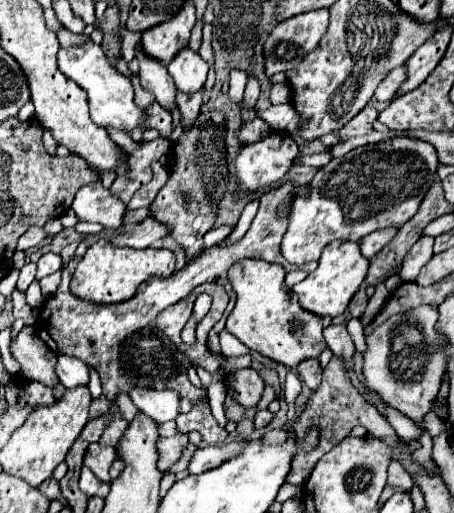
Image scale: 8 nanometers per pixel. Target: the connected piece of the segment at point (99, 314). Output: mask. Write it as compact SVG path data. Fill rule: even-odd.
M293 181L281 183L279 187L273 187L271 191L261 195L259 211L257 211L249 231L243 235L243 239L239 239L237 243L231 243L231 245L213 245L213 247L203 249L203 255L191 259L191 263L187 263L181 271L175 271L167 279L147 279L147 283L143 283L143 287L139 287L139 291L131 299L127 299L127 303L101 305L101 303L87 303L85 299L75 299L75 295L71 295L71 287L69 287L71 281L69 281L67 263L73 257L79 242L71 243L61 251L63 279L61 279L59 291L53 297L47 299L41 313L37 315L35 329L37 329L39 337L49 345L49 349L53 349L57 355L75 355L75 357L93 365L99 371L103 393L111 401L109 409L115 415L113 421L109 423L109 427L105 429L103 437L101 437L103 443L115 445L119 435L123 435L123 431L125 431L123 425L127 425L127 421L119 415L113 399L115 399L117 393L129 391L133 385L179 391L183 413L187 413L195 403L207 403L209 401L207 391L193 387L187 379L185 369L191 365L191 361L183 353L179 353L169 339L163 341L161 333L155 327L155 317L165 307L181 301L183 297L187 297L193 291L193 287L197 287L201 283L207 283L207 281L215 281L223 287L228 287L229 303L219 323L211 329L209 343L207 343L213 353L219 353L219 333L225 329L226 319L236 303L235 292L231 285L227 283L227 269L235 261L241 261L245 257L253 257L253 259L265 259L265 261L271 261L271 263L279 263L287 271L305 269L307 273L311 273L311 271L317 269L317 263L297 267L297 265L289 265L283 259L279 245L281 245L283 231L287 231L287 219L289 219L289 215L279 217L279 213L277 213L277 207L283 201L289 203L289 207L295 201L295 183Z

